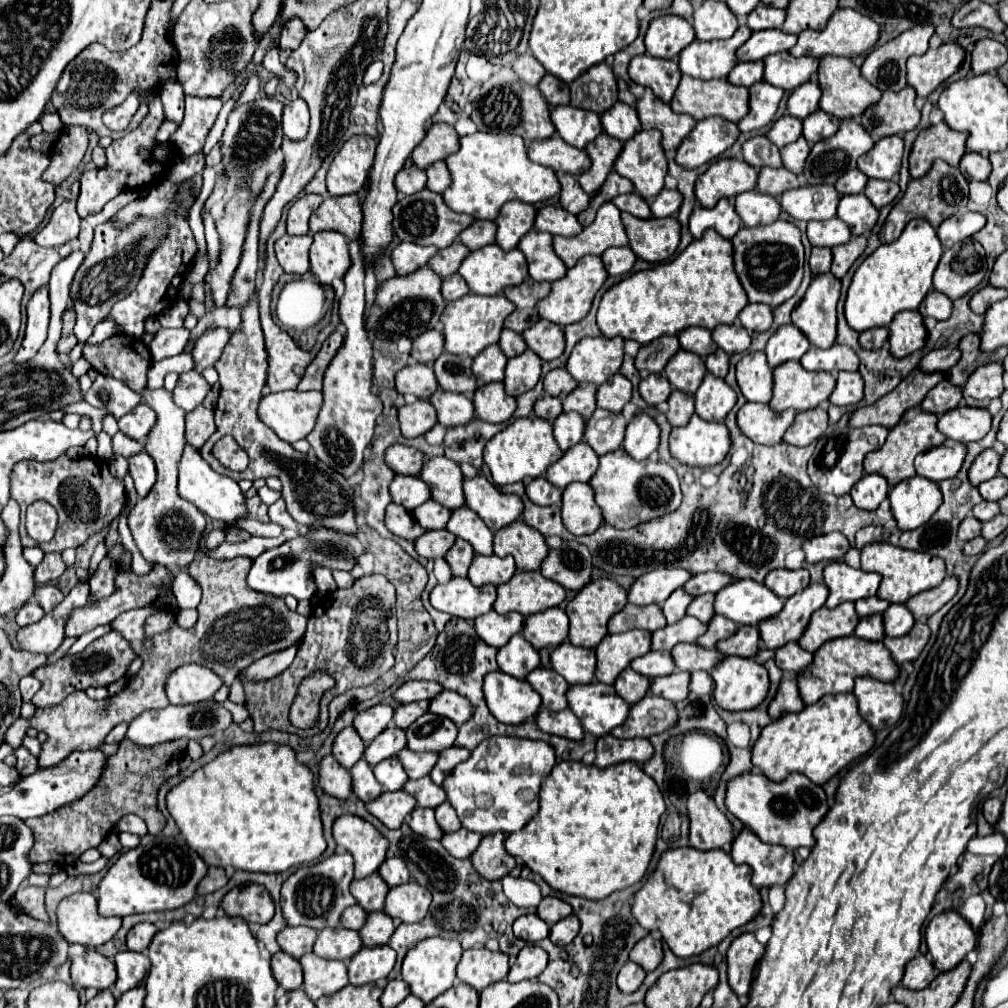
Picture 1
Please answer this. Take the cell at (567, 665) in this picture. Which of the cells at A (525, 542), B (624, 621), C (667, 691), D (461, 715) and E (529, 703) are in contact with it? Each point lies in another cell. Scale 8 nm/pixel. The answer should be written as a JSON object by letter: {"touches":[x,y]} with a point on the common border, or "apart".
{"A":"apart","B":"apart","C":"apart","D":"apart","E":"apart"}

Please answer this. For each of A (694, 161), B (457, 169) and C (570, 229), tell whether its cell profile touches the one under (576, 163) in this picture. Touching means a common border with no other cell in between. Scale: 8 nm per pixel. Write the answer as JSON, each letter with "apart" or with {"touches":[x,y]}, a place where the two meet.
{"A":"apart","B":{"touches":[539,163]},"C":"apart"}

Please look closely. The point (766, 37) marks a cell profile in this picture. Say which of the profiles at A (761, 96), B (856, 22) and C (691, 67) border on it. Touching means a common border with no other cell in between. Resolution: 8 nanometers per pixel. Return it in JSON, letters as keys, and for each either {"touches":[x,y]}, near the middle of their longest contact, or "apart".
{"A":"apart","B":{"touches":[795,42]},"C":{"touches":[742,45]}}

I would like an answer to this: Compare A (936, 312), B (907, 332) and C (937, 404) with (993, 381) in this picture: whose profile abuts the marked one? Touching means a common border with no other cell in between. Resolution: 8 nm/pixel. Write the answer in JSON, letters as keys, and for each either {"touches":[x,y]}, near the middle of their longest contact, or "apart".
{"A":"apart","B":"apart","C":{"touches":[962,394]}}

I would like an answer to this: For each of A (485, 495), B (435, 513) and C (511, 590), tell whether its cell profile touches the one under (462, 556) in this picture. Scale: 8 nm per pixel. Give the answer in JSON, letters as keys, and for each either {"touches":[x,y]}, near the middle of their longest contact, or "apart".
{"A":"apart","B":"apart","C":"apart"}

